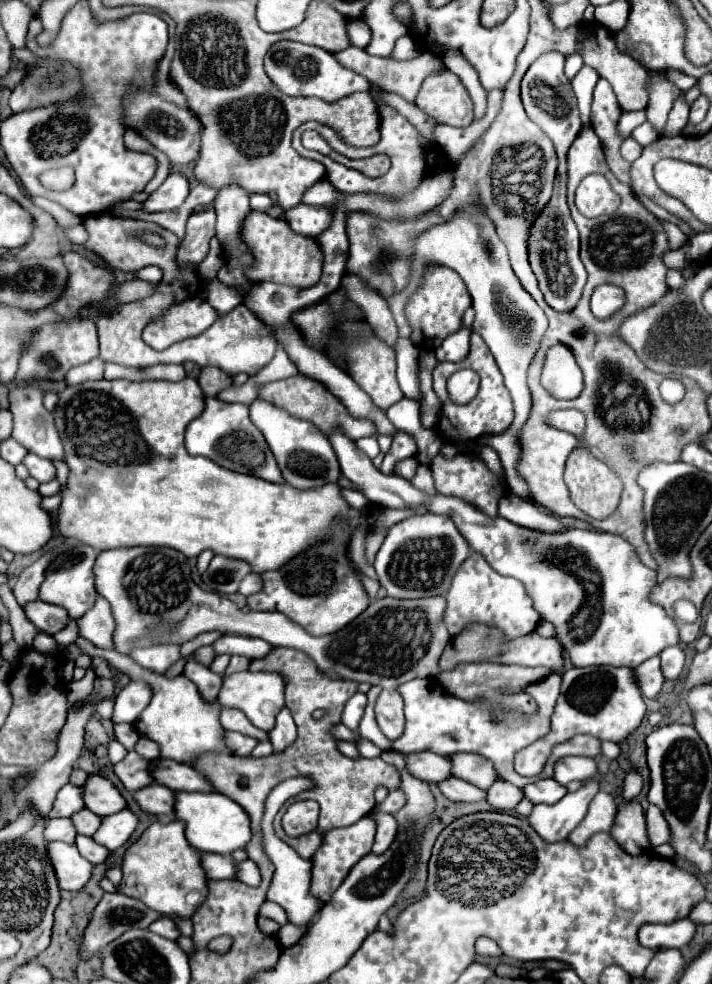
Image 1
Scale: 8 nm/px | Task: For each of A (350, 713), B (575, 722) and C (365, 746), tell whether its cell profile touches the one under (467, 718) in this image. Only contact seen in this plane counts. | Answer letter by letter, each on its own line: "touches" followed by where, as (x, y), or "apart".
A: touches (363, 712)
B: touches (545, 736)
C: touches (370, 741)

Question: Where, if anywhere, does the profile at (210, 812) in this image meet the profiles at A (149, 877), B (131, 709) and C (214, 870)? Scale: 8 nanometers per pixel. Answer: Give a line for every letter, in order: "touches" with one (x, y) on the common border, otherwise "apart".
A: touches (186, 836)
B: apart
C: touches (216, 853)

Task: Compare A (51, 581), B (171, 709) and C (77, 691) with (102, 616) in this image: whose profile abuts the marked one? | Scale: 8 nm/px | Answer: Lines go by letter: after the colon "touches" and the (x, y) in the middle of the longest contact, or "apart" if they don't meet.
A: touches (89, 609)
B: touches (93, 644)
C: apart

